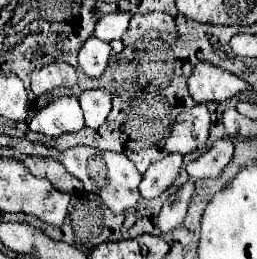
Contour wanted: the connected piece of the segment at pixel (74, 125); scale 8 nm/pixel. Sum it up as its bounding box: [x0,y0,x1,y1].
[28,96,84,138]

